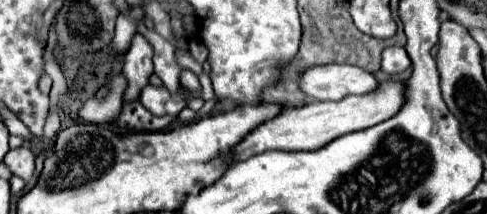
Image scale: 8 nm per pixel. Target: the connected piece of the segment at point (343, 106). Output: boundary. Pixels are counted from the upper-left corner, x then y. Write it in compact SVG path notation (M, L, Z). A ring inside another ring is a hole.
M383 81L377 93L349 95L341 101L321 101L295 109L283 109L277 117L261 123L243 141L233 145L229 165L265 151L315 151L341 135L373 127L397 113L397 109L403 105L403 89L405 85L399 81Z

